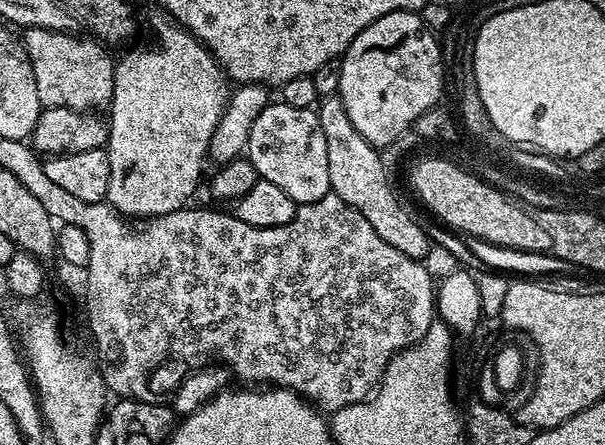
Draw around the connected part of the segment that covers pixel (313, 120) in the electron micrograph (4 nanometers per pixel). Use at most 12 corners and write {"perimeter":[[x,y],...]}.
{"perimeter":[[270,103],[244,152],[299,205],[331,192],[314,108]]}

